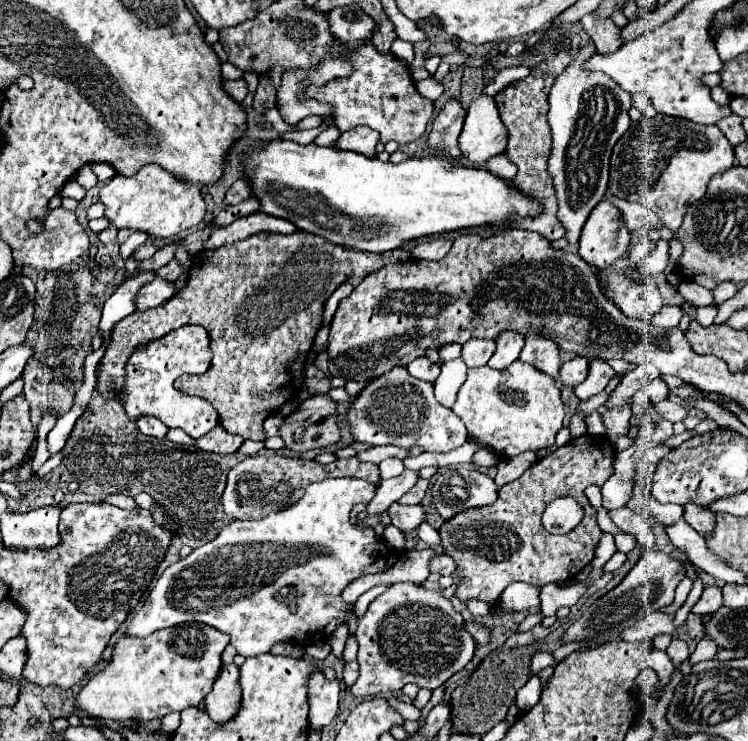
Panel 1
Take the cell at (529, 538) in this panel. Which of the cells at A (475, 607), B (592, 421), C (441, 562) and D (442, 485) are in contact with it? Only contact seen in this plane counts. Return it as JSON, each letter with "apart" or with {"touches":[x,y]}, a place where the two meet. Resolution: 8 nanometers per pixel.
{"A":{"touches":[481,600]},"B":{"touches":[596,435]},"C":{"touches":[453,560]},"D":{"touches":[474,507]}}

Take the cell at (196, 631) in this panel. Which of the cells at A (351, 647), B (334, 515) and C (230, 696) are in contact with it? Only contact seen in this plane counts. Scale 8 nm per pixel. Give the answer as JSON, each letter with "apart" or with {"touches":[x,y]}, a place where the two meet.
{"A":"apart","B":{"touches":[184,623]},"C":{"touches":[213,684]}}

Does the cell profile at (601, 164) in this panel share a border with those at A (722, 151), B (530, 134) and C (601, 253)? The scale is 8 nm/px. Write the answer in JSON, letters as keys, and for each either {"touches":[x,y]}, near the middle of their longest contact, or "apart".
{"A":{"touches":[611,154]},"B":{"touches":[550,149]},"C":{"touches":[585,222]}}

